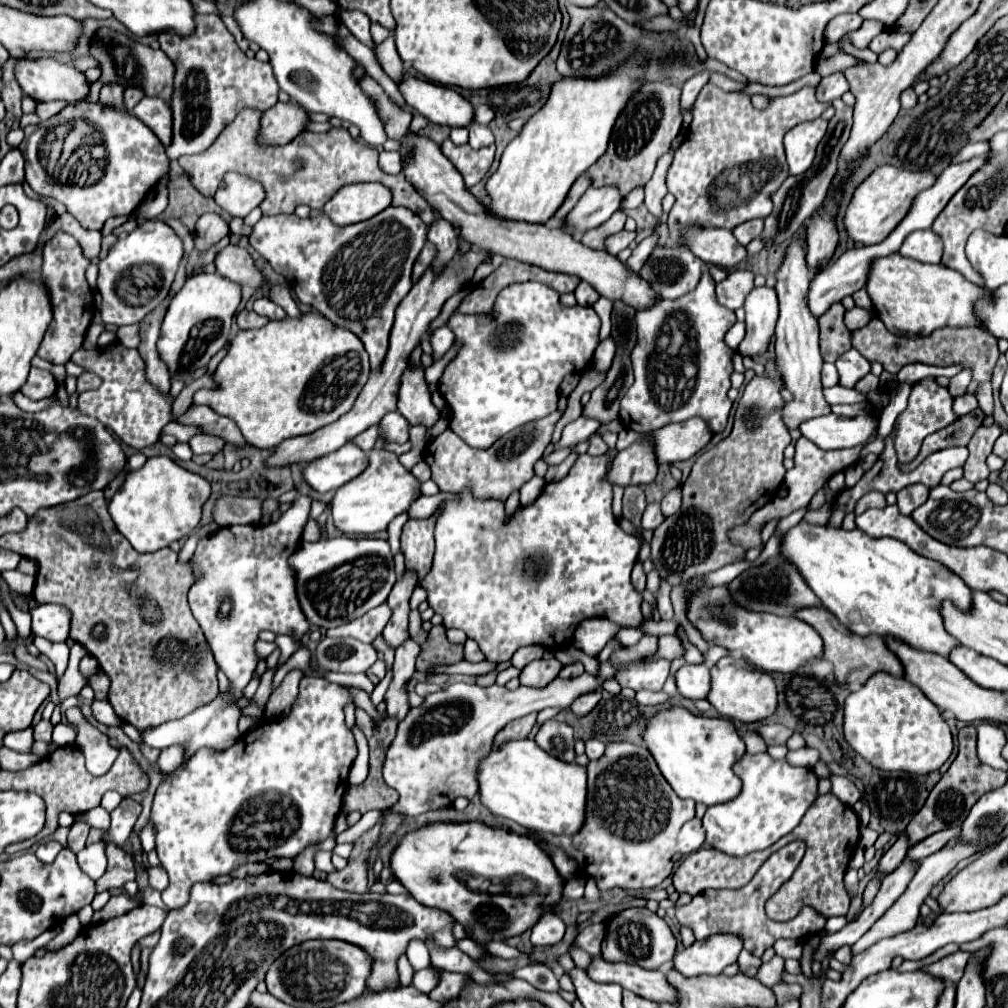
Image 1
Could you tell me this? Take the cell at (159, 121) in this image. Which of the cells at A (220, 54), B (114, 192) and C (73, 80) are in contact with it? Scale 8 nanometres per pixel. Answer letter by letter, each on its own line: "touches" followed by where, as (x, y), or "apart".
A: touches (172, 124)
B: touches (149, 128)
C: apart

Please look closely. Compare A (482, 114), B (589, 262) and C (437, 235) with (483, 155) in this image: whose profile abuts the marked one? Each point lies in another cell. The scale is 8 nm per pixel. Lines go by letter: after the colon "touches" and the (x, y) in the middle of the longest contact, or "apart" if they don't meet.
A: apart
B: touches (454, 167)
C: apart

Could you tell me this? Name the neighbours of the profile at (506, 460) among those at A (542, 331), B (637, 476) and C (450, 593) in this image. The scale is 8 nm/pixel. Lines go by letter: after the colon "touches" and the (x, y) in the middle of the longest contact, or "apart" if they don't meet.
A: touches (501, 436)
B: apart
C: touches (478, 497)

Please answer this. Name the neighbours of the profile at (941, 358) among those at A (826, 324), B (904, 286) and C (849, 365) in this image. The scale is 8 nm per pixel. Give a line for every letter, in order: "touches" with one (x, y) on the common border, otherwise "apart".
A: touches (851, 339)
B: touches (920, 335)
C: touches (861, 354)

